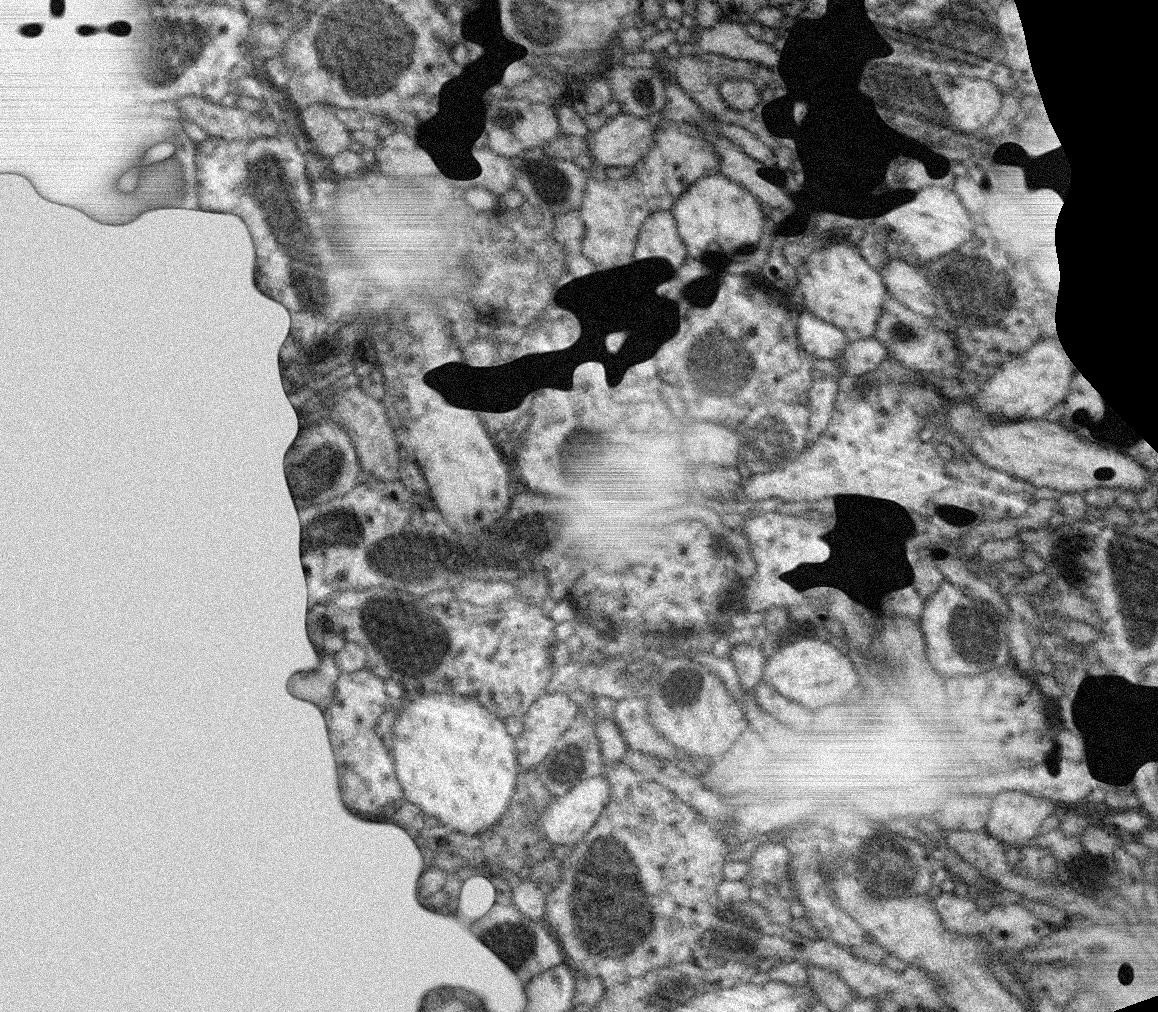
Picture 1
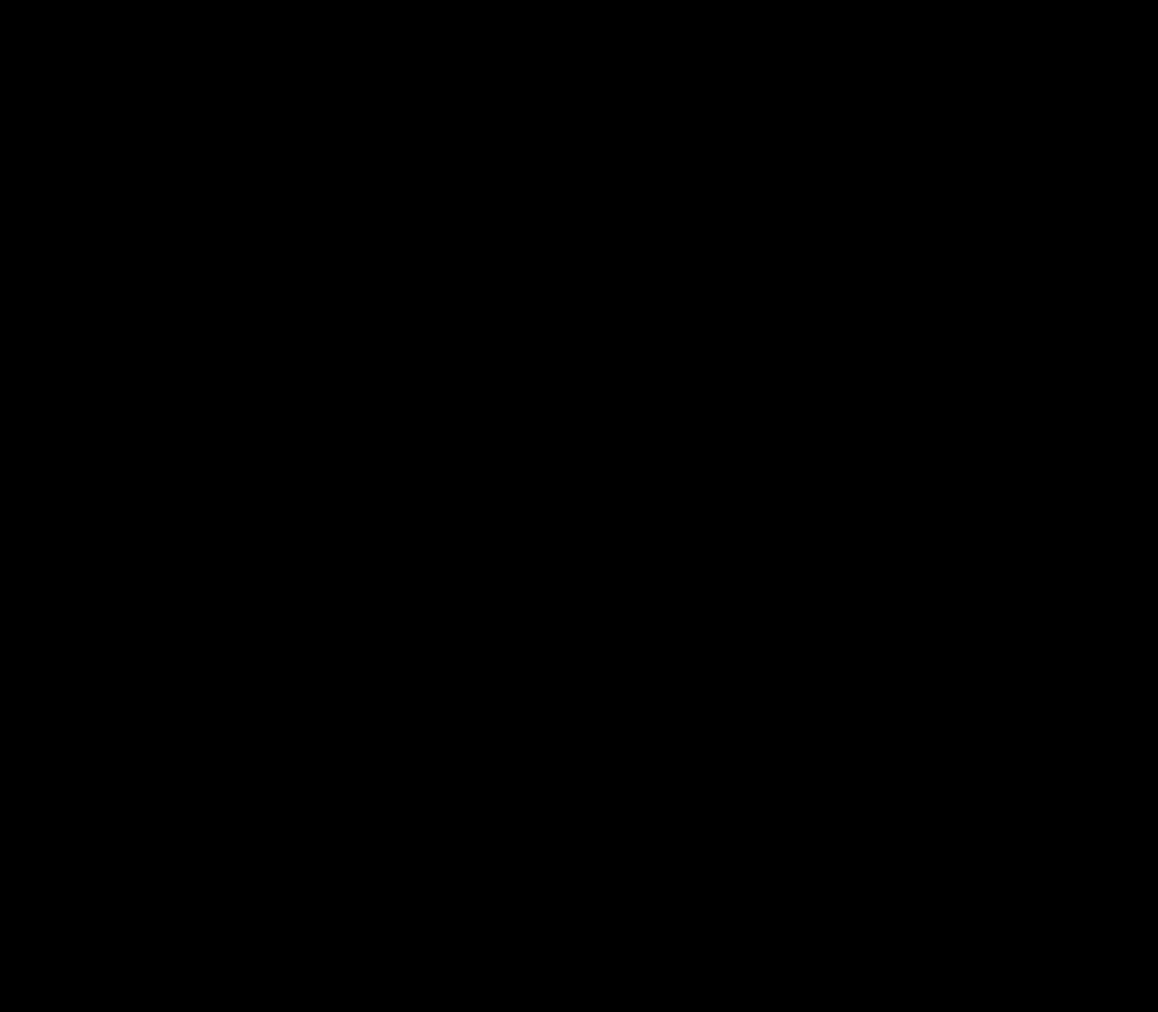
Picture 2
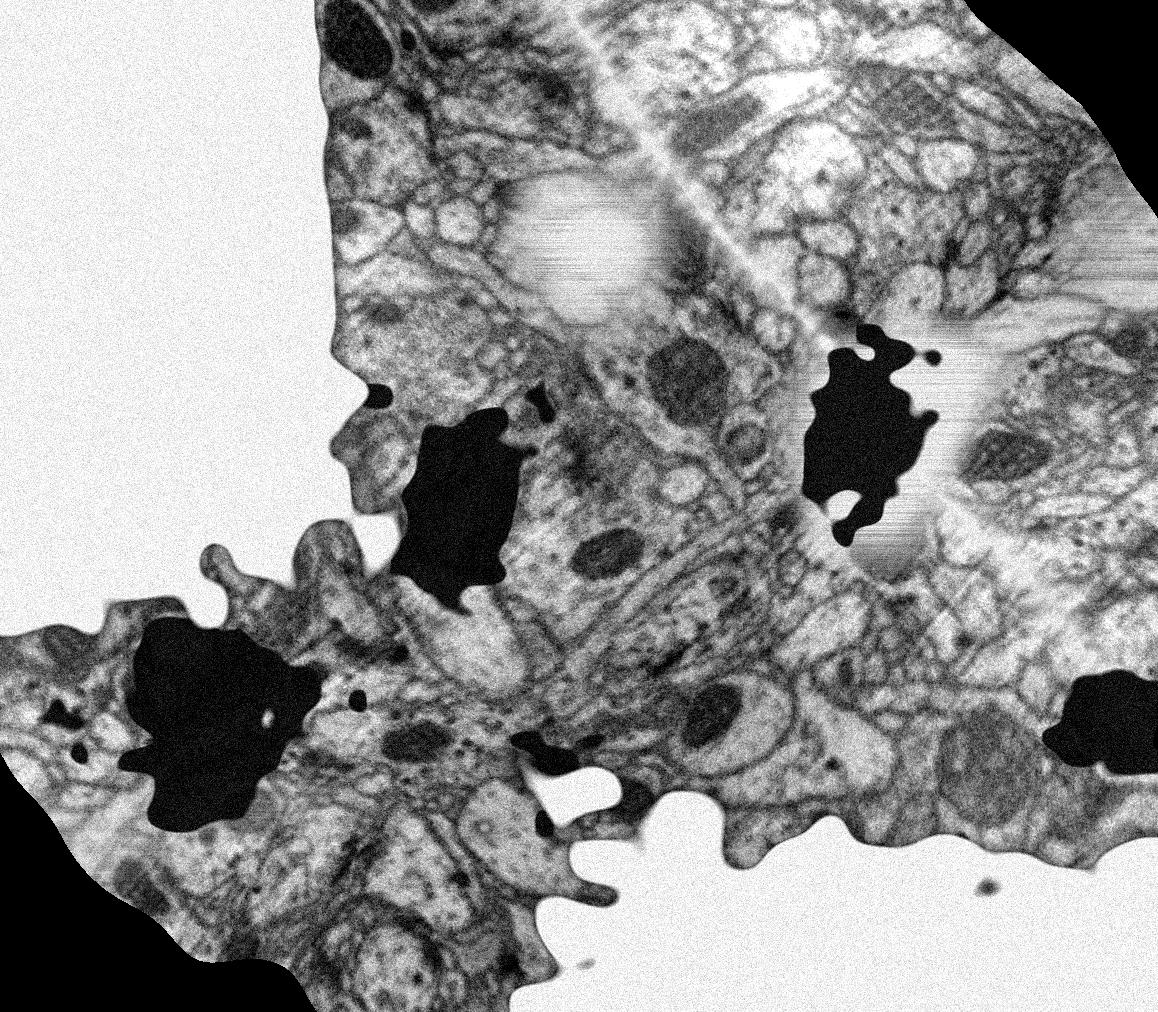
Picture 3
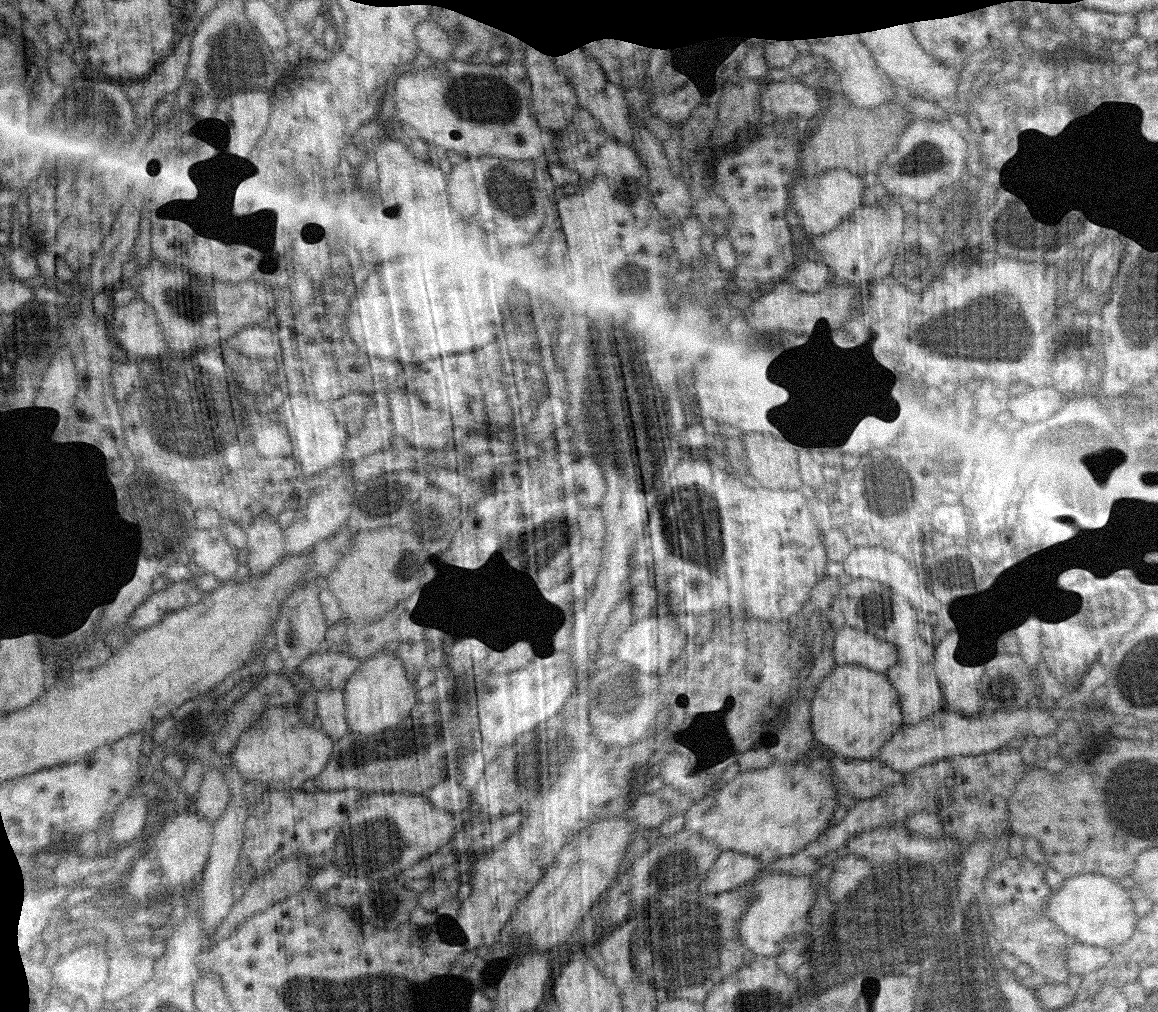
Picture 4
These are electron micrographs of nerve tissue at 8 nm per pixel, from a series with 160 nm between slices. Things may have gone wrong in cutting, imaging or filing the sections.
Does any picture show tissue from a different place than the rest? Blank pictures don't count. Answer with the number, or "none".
none

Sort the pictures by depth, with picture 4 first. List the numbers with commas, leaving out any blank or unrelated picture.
4, 1, 3

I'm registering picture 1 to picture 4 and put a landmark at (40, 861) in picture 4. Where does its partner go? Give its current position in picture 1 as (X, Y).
(1083, 939)

